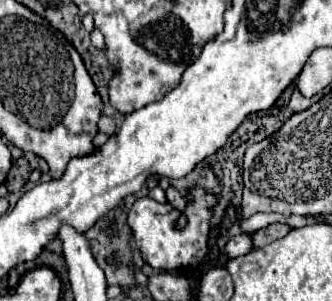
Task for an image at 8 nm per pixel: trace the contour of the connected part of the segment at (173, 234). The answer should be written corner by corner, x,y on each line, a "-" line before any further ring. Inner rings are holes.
195,185
189,189
187,207
185,207
185,227
179,227
177,221
183,217
183,211
173,209
169,203
157,203
149,197
137,199
135,205
129,209
129,227
133,231
135,243
141,251
141,257
145,263
153,267
155,273
159,271
173,271
179,267
197,267
205,255
209,253
209,231
211,231
211,217
213,209
217,207
217,195

